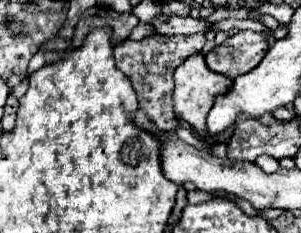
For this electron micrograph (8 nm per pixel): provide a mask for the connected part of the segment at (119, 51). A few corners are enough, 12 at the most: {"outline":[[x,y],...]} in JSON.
{"outline":[[204,34],[150,36],[114,46],[140,110],[176,130],[172,72]]}

